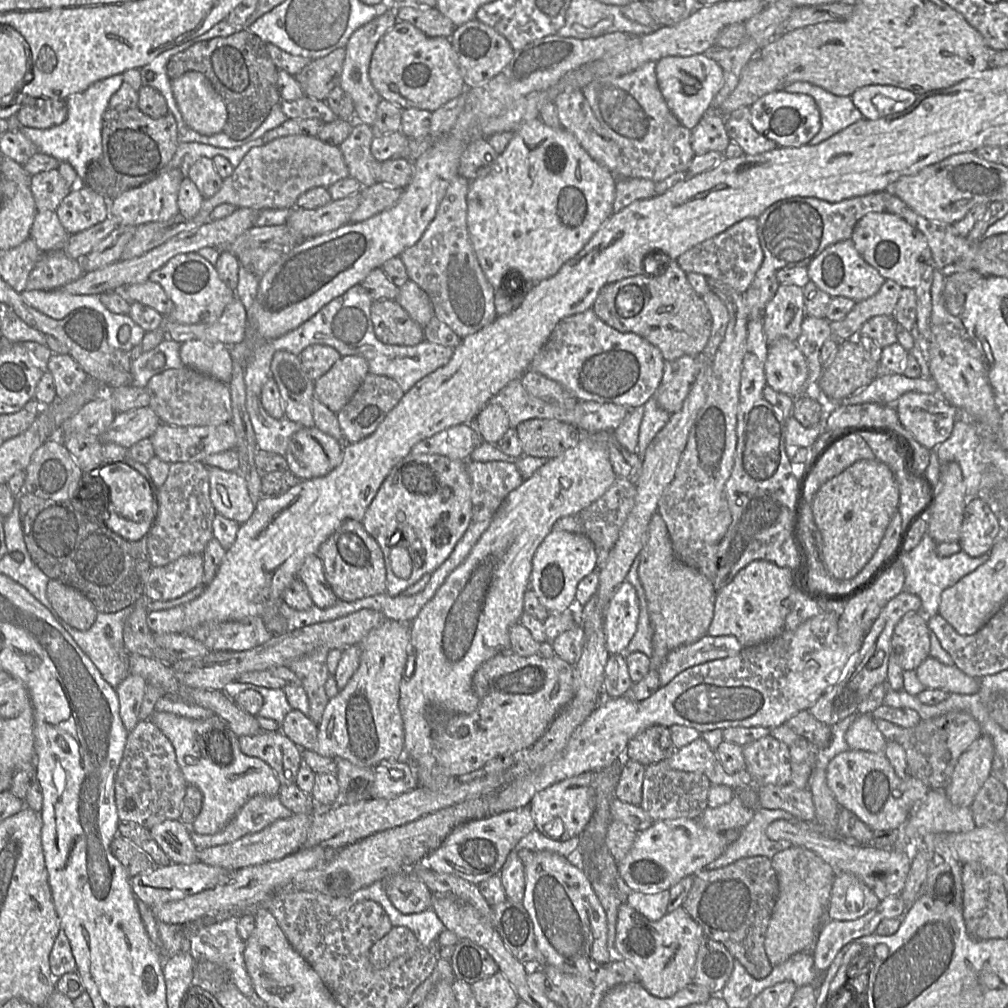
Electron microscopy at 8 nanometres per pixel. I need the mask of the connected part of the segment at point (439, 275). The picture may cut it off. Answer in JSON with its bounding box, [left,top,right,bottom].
[400,176,497,339]

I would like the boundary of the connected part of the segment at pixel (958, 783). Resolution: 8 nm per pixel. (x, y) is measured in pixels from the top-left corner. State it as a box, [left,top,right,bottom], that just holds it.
[944,735,994,806]

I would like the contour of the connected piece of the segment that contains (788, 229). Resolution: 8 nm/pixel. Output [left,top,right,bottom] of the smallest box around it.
[744,192,884,321]

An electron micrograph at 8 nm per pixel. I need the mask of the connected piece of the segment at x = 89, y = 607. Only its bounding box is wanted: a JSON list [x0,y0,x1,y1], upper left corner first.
[46,579,98,631]

